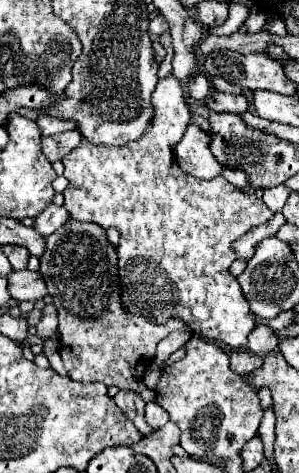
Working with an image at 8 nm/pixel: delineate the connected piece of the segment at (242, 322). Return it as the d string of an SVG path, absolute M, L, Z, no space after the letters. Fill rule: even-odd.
M169 75L159 81L151 95L151 103L153 119L137 141L115 147L93 145L83 139L79 147L63 157L65 177L69 179L69 187L63 191L65 209L77 221L97 223L101 227L117 227L121 235L117 245L121 305L129 317L151 317L159 325L167 323L169 319L181 319L195 335L207 341L225 343L231 349L241 349L247 345L247 335L253 331L255 321L251 319L251 309L243 297L237 277L229 273L231 263L237 259L233 243L249 229L265 223L273 211L267 209L263 199L239 191L223 177L209 181L197 179L177 165L171 147L181 141L185 123L191 119L183 87L177 85L177 79Z

